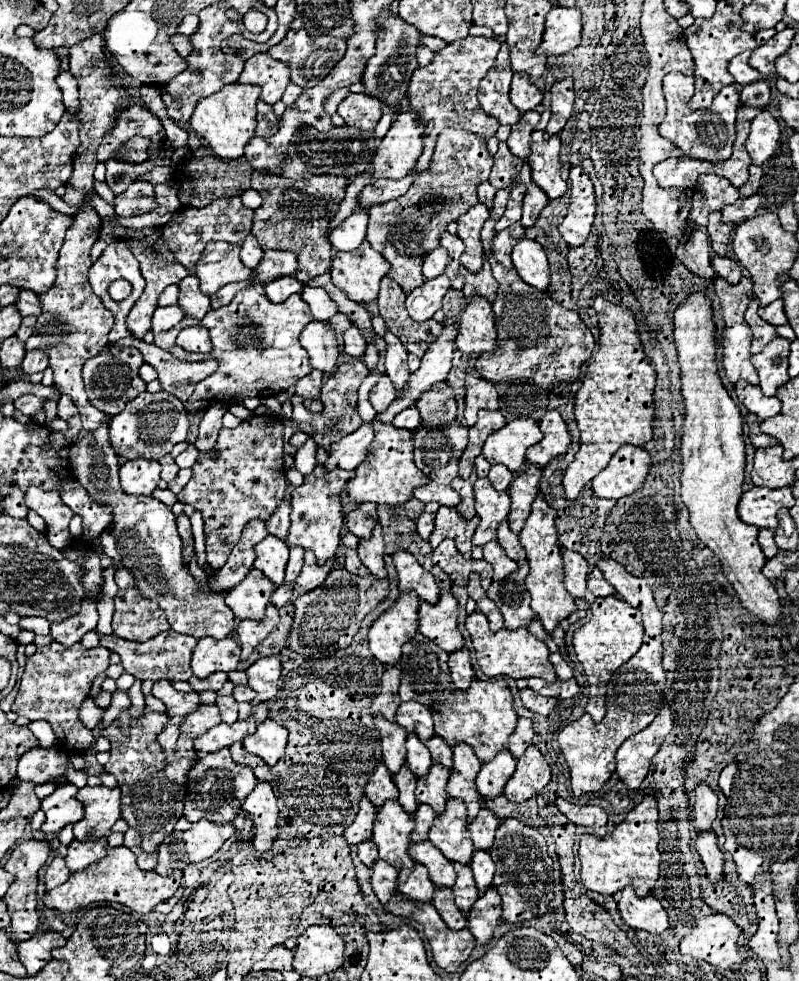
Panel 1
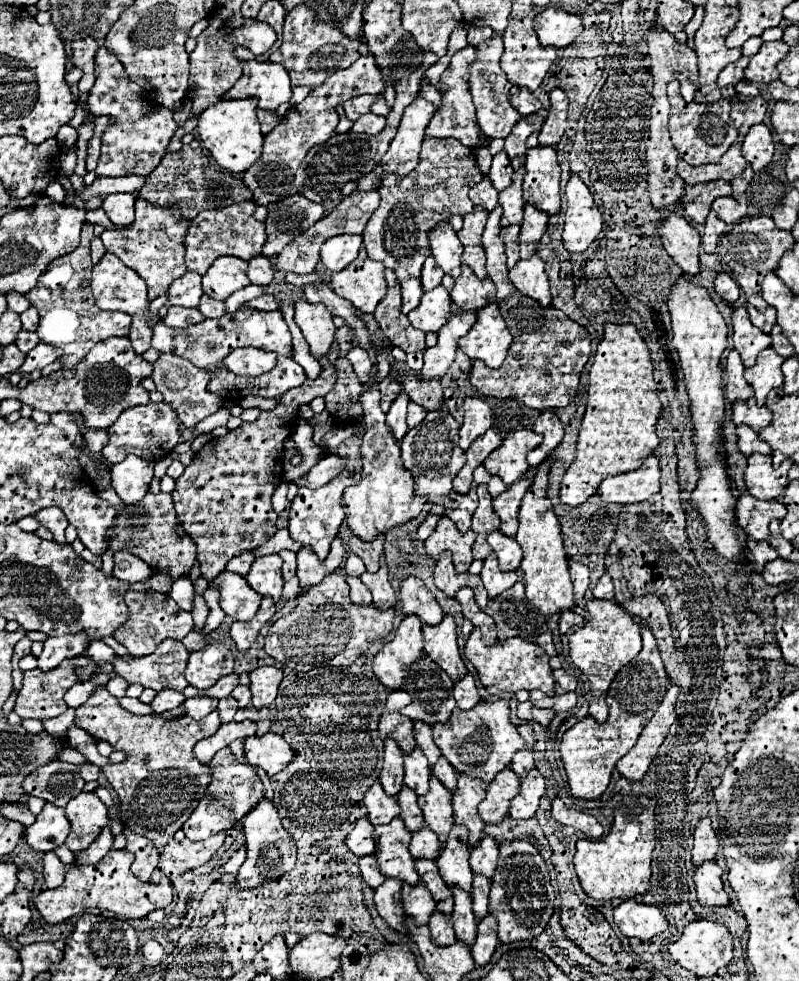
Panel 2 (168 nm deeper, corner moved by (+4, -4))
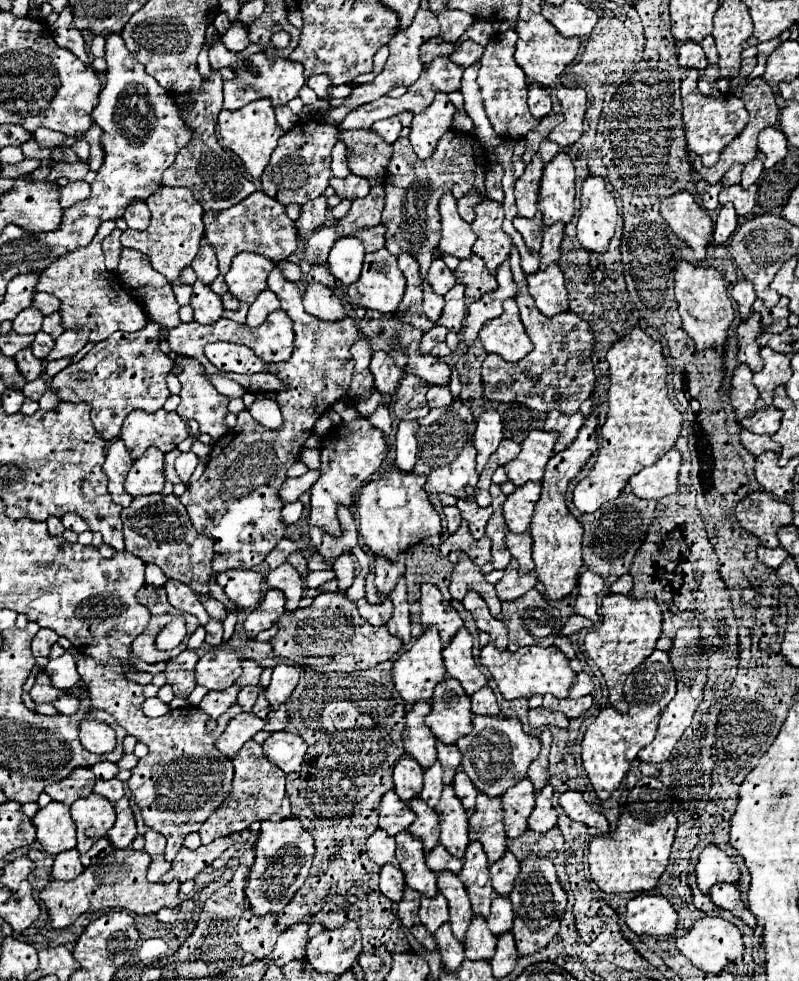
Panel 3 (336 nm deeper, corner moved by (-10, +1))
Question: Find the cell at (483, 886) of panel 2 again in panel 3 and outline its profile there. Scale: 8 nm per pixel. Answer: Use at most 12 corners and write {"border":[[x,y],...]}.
{"border":[[493,898],[487,918],[495,936],[511,932],[513,910],[509,898]]}

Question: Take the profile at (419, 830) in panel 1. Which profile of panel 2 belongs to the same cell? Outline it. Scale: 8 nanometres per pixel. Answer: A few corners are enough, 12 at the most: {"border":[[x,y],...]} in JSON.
{"border":[[427,825],[413,833],[409,853],[435,859],[441,843]]}

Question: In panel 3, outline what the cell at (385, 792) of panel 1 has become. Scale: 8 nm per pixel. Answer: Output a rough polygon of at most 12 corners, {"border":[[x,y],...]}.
{"border":[[393,790],[383,796],[379,828],[389,836],[407,830],[415,812]]}

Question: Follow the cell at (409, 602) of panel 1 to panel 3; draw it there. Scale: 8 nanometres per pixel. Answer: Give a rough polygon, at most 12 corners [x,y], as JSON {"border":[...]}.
{"border":[[427,628],[393,666],[405,704],[431,702],[445,680],[441,640]]}

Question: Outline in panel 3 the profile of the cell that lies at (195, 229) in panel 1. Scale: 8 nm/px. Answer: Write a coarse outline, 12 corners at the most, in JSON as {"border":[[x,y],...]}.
{"border":[[263,192],[205,212],[219,272],[233,256],[273,262],[297,248],[295,222]]}

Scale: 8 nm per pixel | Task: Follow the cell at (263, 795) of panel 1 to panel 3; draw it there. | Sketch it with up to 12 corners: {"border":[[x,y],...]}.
{"border":[[297,818],[261,822],[247,878],[253,914],[303,886],[313,838]]}

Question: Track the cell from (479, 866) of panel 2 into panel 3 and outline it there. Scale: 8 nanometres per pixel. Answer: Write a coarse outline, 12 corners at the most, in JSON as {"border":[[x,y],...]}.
{"border":[[505,852],[491,864],[495,894],[509,896],[519,860]]}

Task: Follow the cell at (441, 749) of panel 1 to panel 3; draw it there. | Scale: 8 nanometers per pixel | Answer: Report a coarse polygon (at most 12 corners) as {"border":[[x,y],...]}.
{"border":[[461,770],[455,774],[453,788],[467,816],[475,812],[477,788]]}

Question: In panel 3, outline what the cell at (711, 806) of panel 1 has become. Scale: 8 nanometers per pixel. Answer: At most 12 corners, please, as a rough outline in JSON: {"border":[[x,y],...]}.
{"border":[[709,844],[695,866],[703,894],[741,878],[733,858]]}

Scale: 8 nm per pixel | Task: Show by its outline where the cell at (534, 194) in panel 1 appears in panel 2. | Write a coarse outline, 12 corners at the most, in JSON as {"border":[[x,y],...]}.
{"border":[[525,203],[519,233],[521,259],[535,253],[547,229],[547,213]]}

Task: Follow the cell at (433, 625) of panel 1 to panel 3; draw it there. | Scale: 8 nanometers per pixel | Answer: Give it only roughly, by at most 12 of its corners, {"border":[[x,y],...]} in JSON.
{"border":[[461,628],[443,650],[447,674],[473,696],[487,678],[473,660]]}

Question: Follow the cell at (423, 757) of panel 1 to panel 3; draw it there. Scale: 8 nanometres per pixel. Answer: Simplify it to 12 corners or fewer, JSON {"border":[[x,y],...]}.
{"border":[[439,762],[425,770],[421,798],[435,808],[443,790]]}

